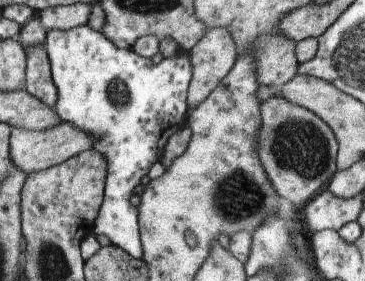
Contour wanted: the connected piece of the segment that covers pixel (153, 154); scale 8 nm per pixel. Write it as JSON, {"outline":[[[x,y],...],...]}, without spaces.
{"outline":[[[83,24],[68,30],[51,30],[46,34],[43,47],[50,61],[52,80],[58,91],[54,110],[63,122],[69,122],[82,132],[88,133],[97,143],[92,149],[105,156],[107,177],[104,185],[104,198],[93,224],[94,233],[83,238],[79,249],[84,261],[100,249],[96,235],[107,235],[113,244],[122,247],[131,257],[142,259],[142,241],[138,226],[138,207],[140,197],[151,181],[147,176],[149,169],[160,162],[167,140],[187,123],[189,107],[186,102],[188,85],[192,78],[192,63],[188,53],[163,60],[155,65],[142,58],[132,49],[119,49],[113,45],[103,32]]]}

